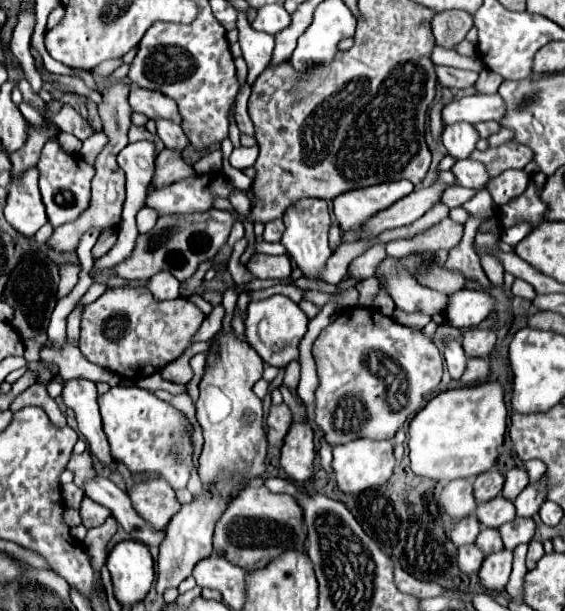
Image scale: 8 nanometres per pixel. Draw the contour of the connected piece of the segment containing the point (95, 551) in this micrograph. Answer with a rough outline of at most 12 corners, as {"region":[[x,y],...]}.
{"region":[[111,515],[101,527],[89,529],[85,549],[101,571],[105,547],[117,531]]}

